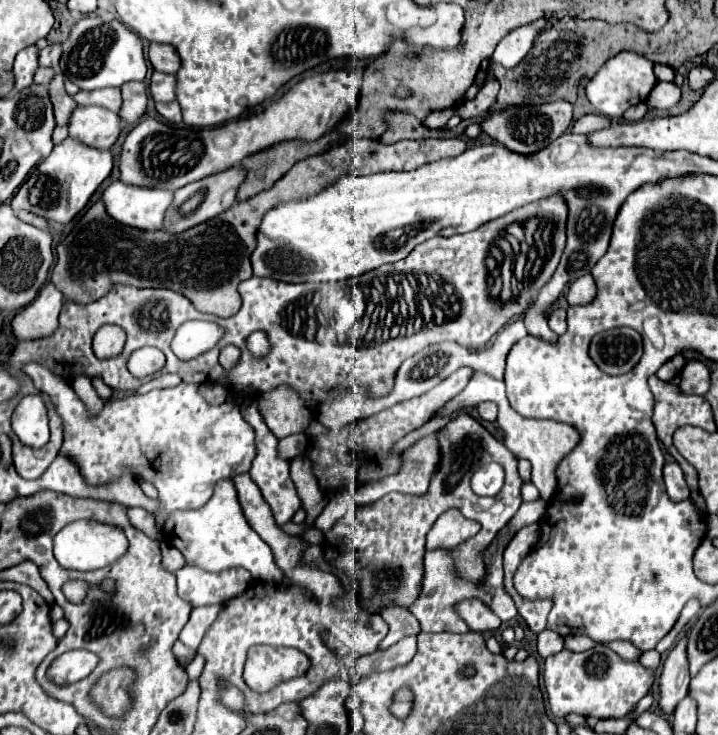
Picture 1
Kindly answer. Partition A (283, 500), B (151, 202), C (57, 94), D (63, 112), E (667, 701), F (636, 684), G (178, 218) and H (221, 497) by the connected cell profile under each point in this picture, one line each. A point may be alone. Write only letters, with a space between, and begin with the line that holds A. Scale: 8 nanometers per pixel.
A
B
C D
E
F
G
H

